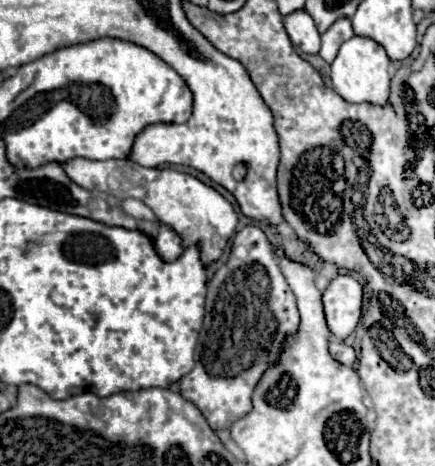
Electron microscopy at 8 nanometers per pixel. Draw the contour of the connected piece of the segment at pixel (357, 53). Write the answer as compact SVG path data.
M354 35L352 39L344 41L338 57L334 59L332 67L332 85L334 91L348 103L372 103L384 107L390 95L390 59L386 51L372 39Z

